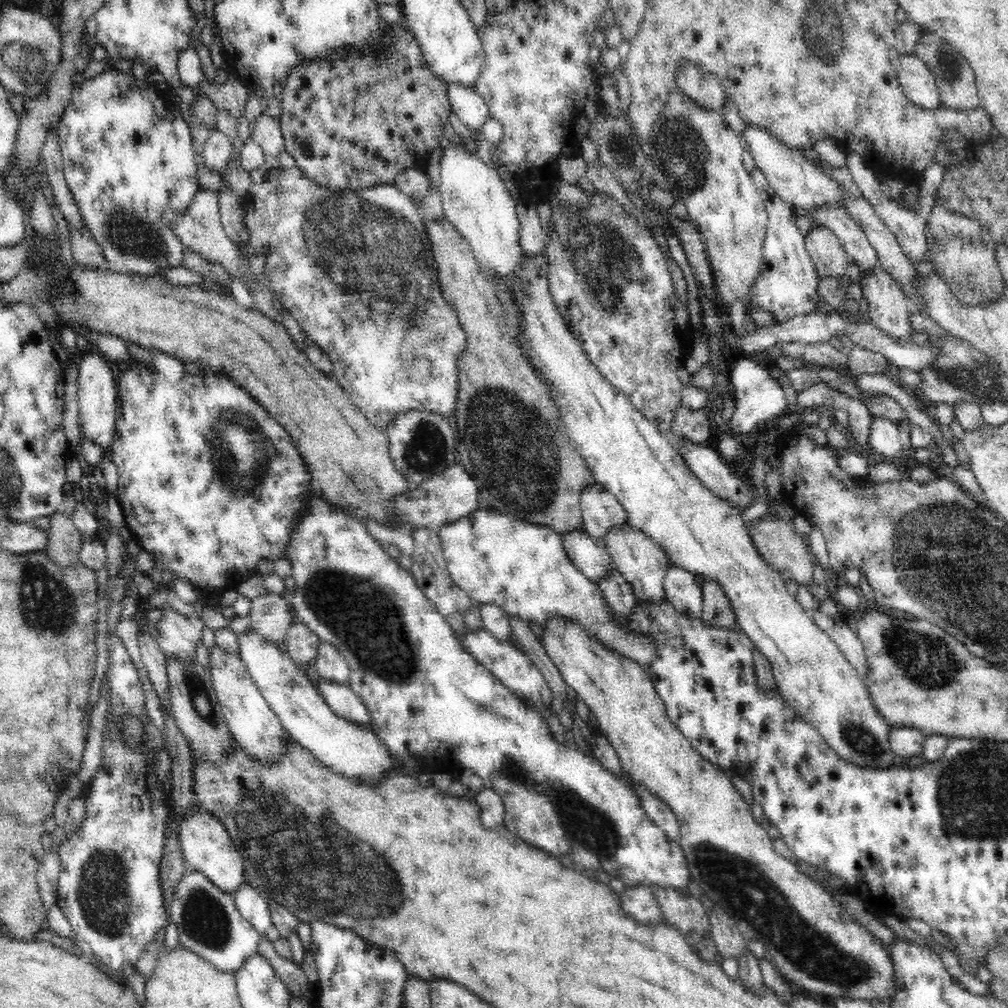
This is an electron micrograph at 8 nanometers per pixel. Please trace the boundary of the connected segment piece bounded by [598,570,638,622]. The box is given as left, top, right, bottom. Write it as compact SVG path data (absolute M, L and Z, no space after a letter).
M618 570L612 574L608 574L608 578L604 578L598 584L603 590L606 601L610 603L612 610L620 616L621 620L628 622L634 616L638 600L634 594L632 585L626 582L626 579L619 573Z

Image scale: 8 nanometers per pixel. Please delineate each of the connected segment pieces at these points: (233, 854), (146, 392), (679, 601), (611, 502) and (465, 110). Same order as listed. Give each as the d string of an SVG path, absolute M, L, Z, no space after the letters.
M204 809L186 817L179 825L180 848L187 867L204 874L213 884L230 894L245 880L243 857L232 842L224 823Z
M134 363L126 372L118 378L118 413L116 418L116 429L114 441L106 451L106 458L116 465L118 471L117 497L124 510L125 524L132 532L133 541L139 546L140 551L146 552L154 566L150 572L144 573L155 585L155 590L150 590L148 596L142 596L141 601L146 597L150 598L154 591L170 590L174 588L174 580L184 580L192 584L199 594L212 594L218 600L224 592L237 590L238 585L253 575L261 574L258 564L262 560L282 560L287 558L288 548L295 534L296 526L300 519L307 514L308 498L320 495L315 483L312 482L312 473L304 458L294 445L293 438L256 400L236 383L230 375L224 371L202 370L200 374L182 375L182 382L178 386L172 386L169 379L154 366L147 366L142 363Z
M671 565L664 578L667 601L678 614L688 618L701 618L703 612L703 592L696 583L696 576L690 571Z
M599 484L588 486L580 498L583 520L587 534L595 539L605 537L608 532L623 530L629 525L626 509L620 501Z
M448 85L448 95L454 114L471 130L481 132L486 120L492 118L488 102L476 90Z

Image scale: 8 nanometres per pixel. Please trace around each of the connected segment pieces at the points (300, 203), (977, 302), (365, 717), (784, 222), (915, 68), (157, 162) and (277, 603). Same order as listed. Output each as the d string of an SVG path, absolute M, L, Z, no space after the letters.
M296 166L267 170L266 180L262 184L252 184L243 201L246 203L244 208L246 217L243 220L250 233L249 241L244 244L247 254L258 256L262 248L267 248L264 274L269 279L275 296L288 307L288 311L297 320L303 332L308 333L330 355L333 364L331 377L341 384L364 417L378 430L386 432L401 413L423 411L440 414L446 418L450 414L455 414L460 383L459 360L466 352L468 341L456 311L444 298L425 219L412 199L402 194L394 185L379 185L371 189L357 190L329 189L305 178Z
M934 200L925 234L934 272L950 287L962 306L982 306L1004 297L1005 280L995 255L997 244L976 219L952 212Z
M320 678L317 688L322 693L324 701L337 715L357 725L370 726L372 724L372 713L348 684L334 684Z
M758 168L751 172L756 189L763 197L768 215L764 238L764 264L760 279L754 288L755 304L762 310L774 314L776 322L782 322L795 314L808 314L818 308L820 298L817 293L819 274L811 256L805 249L805 236L797 227L797 216L793 205L787 203L770 186L767 177Z
M914 54L898 55L897 79L906 98L924 110L941 107L939 88L932 71Z
M117 68L91 78L84 77L84 72L73 76L70 104L55 129L64 149L66 181L80 207L82 219L90 229L90 236L104 248L110 270L149 277L155 276L160 267L179 265L184 246L165 224L161 224L159 212L164 207L183 211L192 204L200 189L196 174L198 164L194 161L197 152L194 151L190 126L182 114L172 112L158 88L148 85L146 76L139 78Z
M264 593L250 601L249 619L252 630L274 644L284 642L294 623L294 614L282 594Z

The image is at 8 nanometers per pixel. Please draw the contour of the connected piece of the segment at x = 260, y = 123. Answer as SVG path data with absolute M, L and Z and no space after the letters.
M264 114L256 117L251 138L262 146L264 154L272 158L278 158L282 152L286 152L286 141L280 123Z

